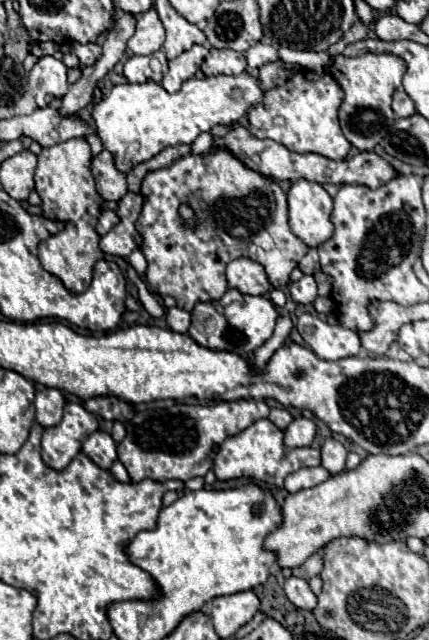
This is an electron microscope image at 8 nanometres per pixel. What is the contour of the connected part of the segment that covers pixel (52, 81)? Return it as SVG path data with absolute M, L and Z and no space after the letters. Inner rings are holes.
M42 56L36 62L36 66L30 72L28 86L30 86L30 94L34 96L40 108L50 106L52 102L64 98L64 94L68 92L66 72L68 68L64 66L64 62L52 56Z

